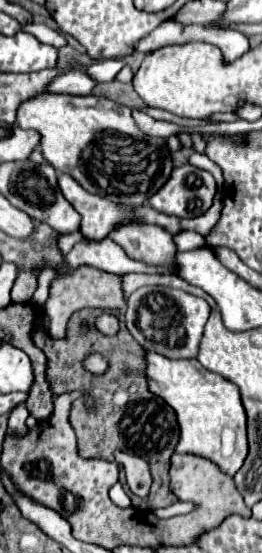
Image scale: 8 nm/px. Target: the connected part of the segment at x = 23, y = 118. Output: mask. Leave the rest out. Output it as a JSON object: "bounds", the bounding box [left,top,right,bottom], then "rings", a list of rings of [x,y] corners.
{"bounds":[16,94,174,206],"rings":[[[38,94],[26,102],[20,104],[16,122],[22,128],[32,128],[42,134],[40,150],[48,164],[52,164],[56,170],[70,174],[82,188],[86,188],[92,194],[100,194],[106,198],[112,198],[112,202],[128,204],[128,206],[142,206],[148,202],[152,194],[164,186],[174,170],[172,156],[166,144],[166,138],[154,138],[144,134],[134,118],[132,110],[128,106],[120,106],[108,98],[98,96],[68,96],[68,94]]]}

